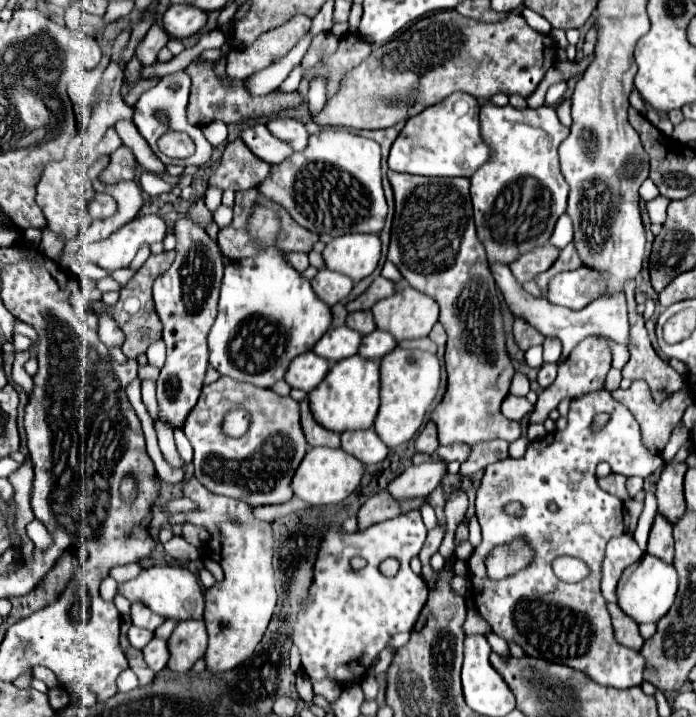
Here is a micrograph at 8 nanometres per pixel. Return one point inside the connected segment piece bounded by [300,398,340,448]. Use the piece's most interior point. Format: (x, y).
(316, 435)

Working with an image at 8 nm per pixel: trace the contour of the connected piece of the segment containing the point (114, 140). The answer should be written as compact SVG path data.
M108 128L108 132L104 134L104 138L100 140L100 144L96 146L96 152L110 156L110 154L114 154L120 146L122 146L122 142L120 142L118 134L114 132L114 128Z

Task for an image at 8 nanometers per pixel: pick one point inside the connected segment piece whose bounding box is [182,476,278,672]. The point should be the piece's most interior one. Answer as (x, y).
(238, 609)

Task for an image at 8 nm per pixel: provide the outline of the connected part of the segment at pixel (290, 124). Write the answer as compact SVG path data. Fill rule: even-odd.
M276 118L276 120L270 120L266 126L272 134L276 134L280 140L288 142L294 150L306 148L310 134L306 132L306 126L302 122L298 122L294 118Z

